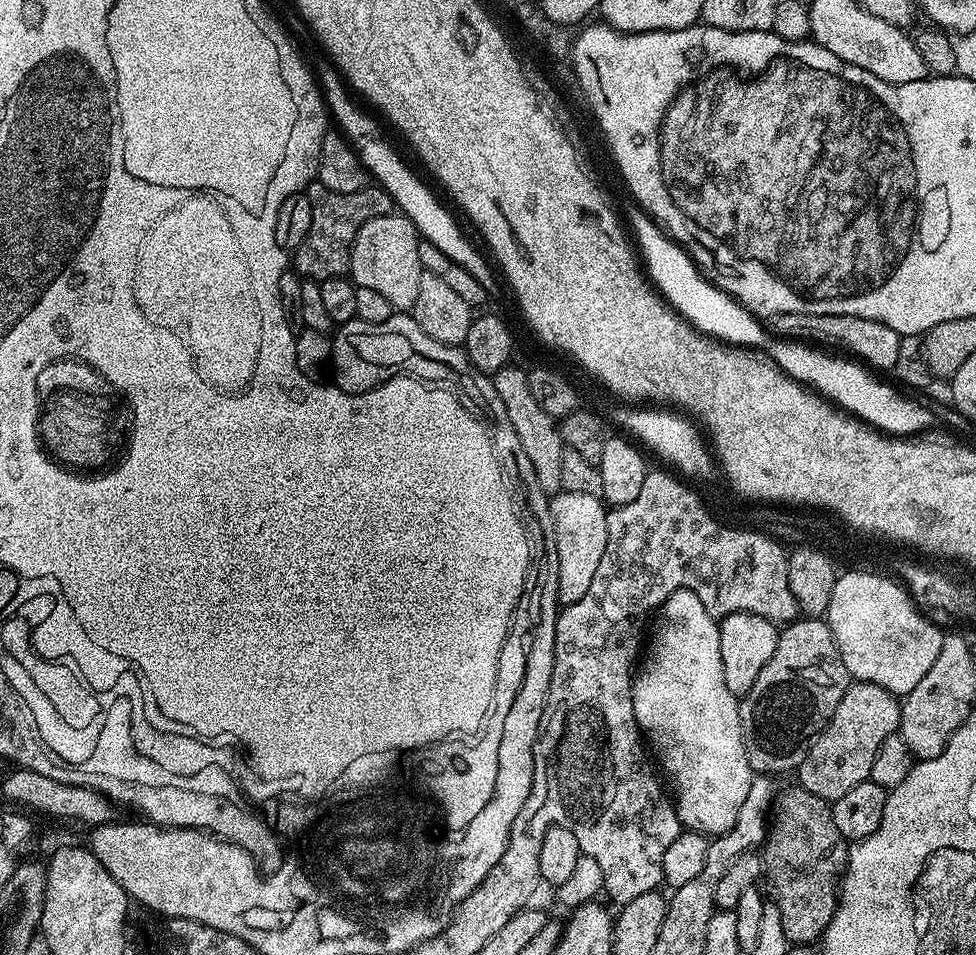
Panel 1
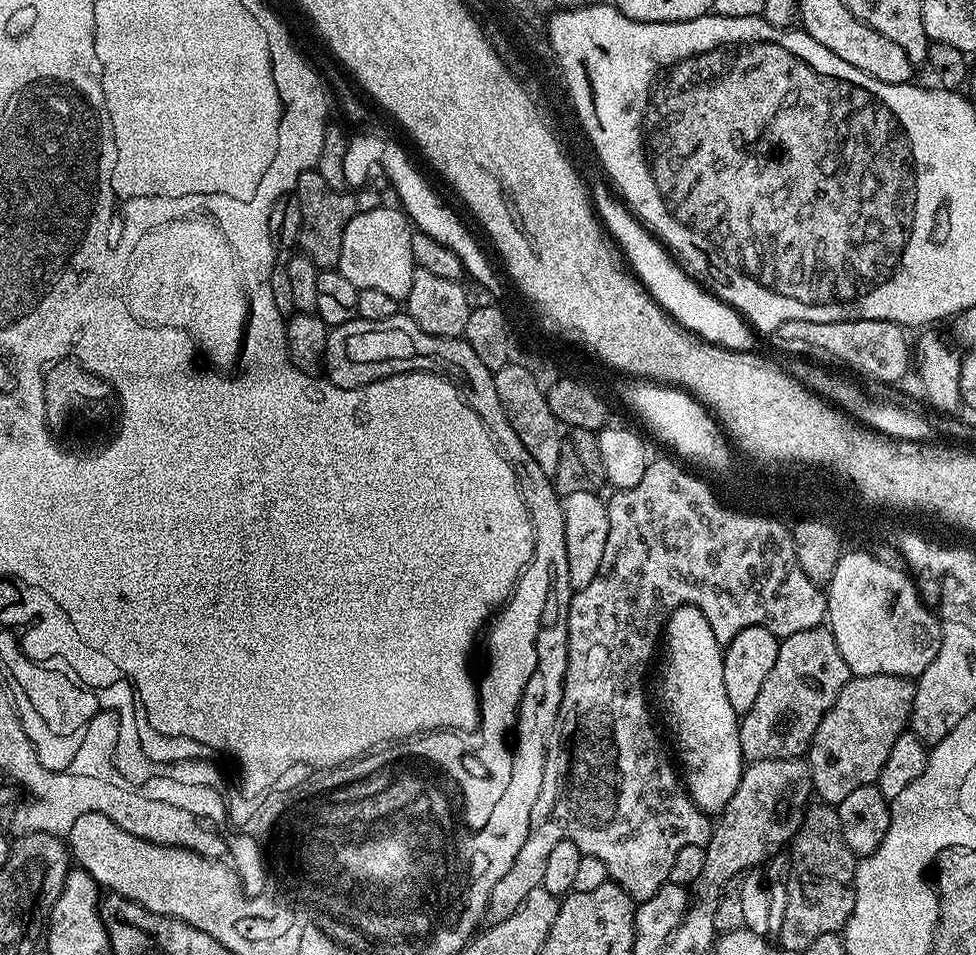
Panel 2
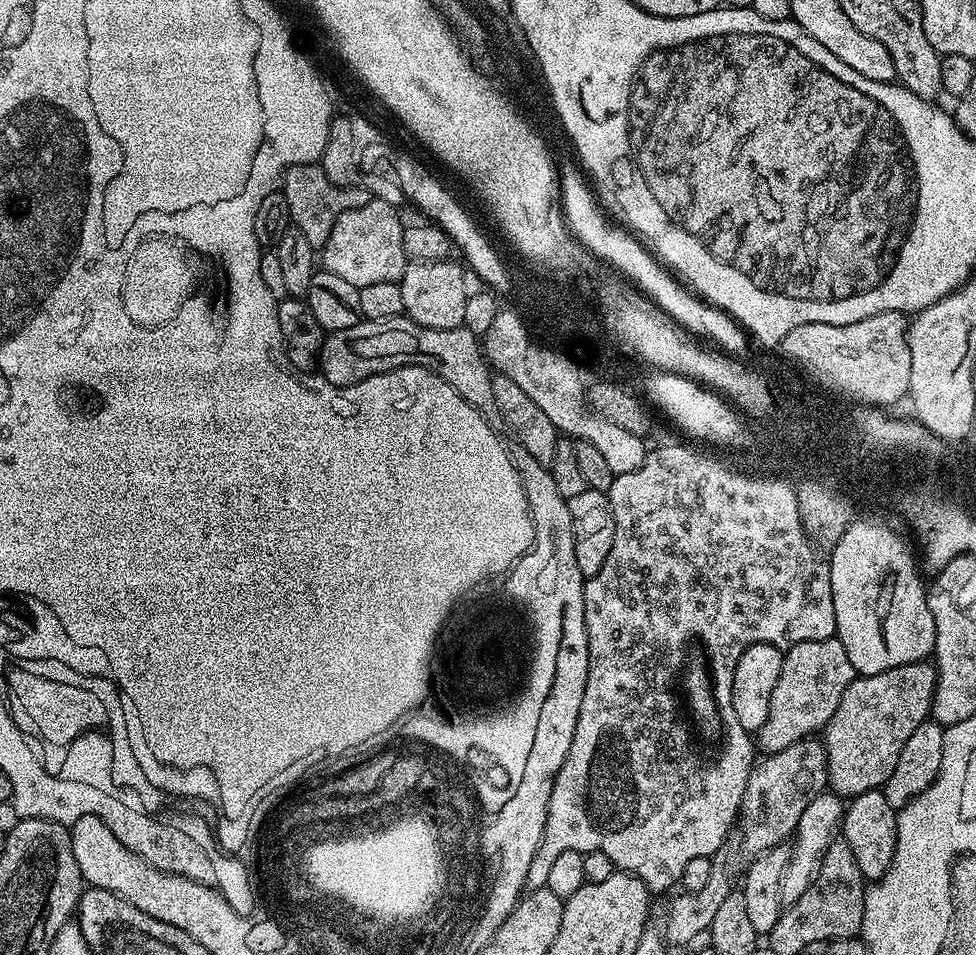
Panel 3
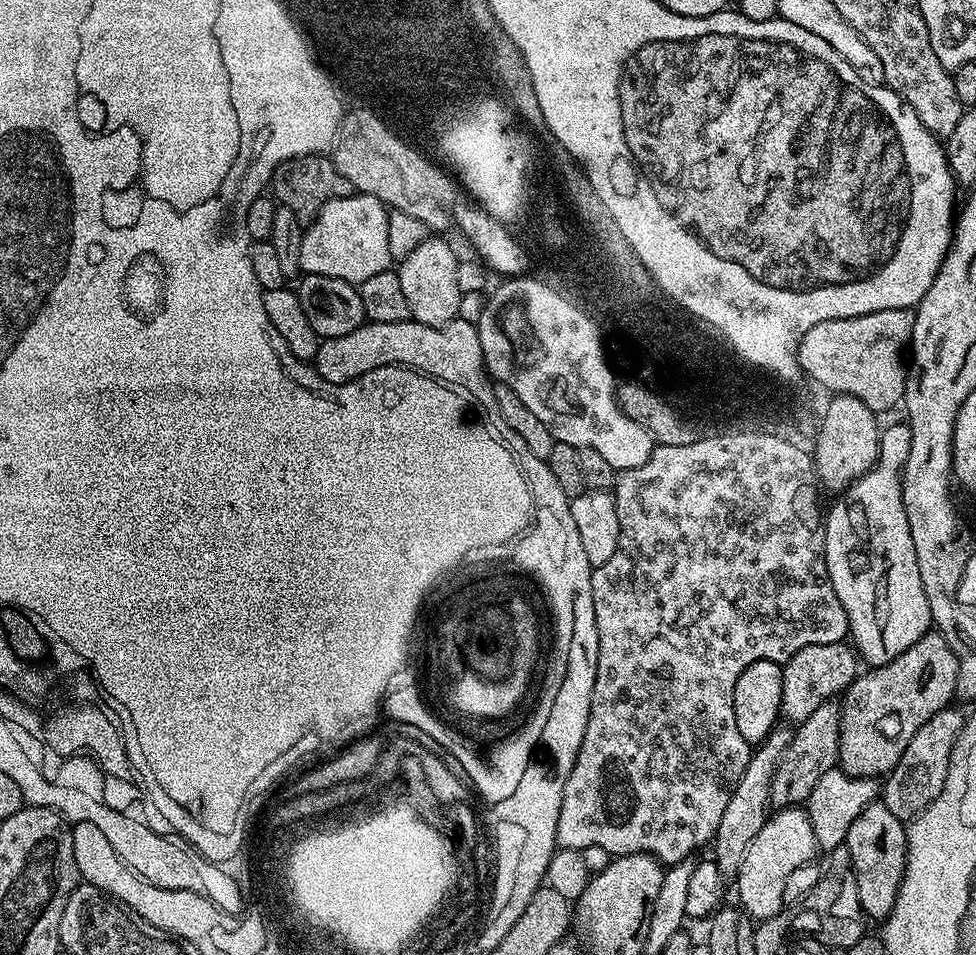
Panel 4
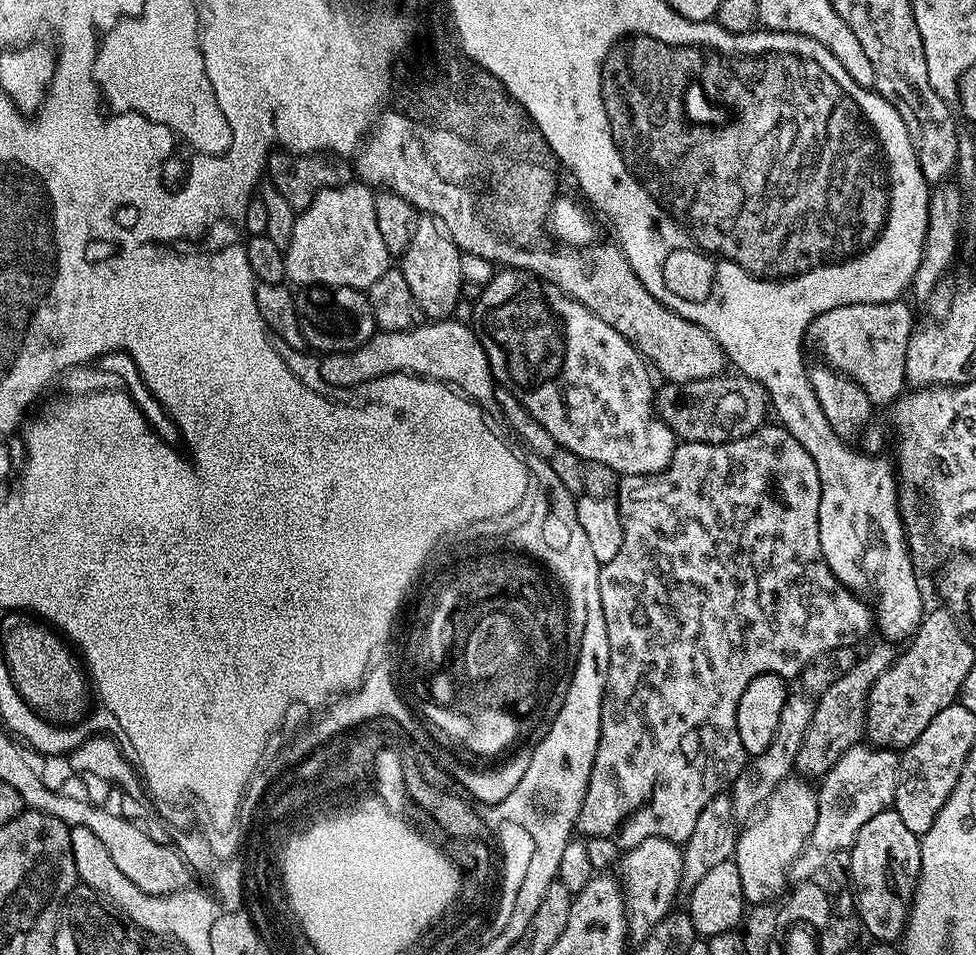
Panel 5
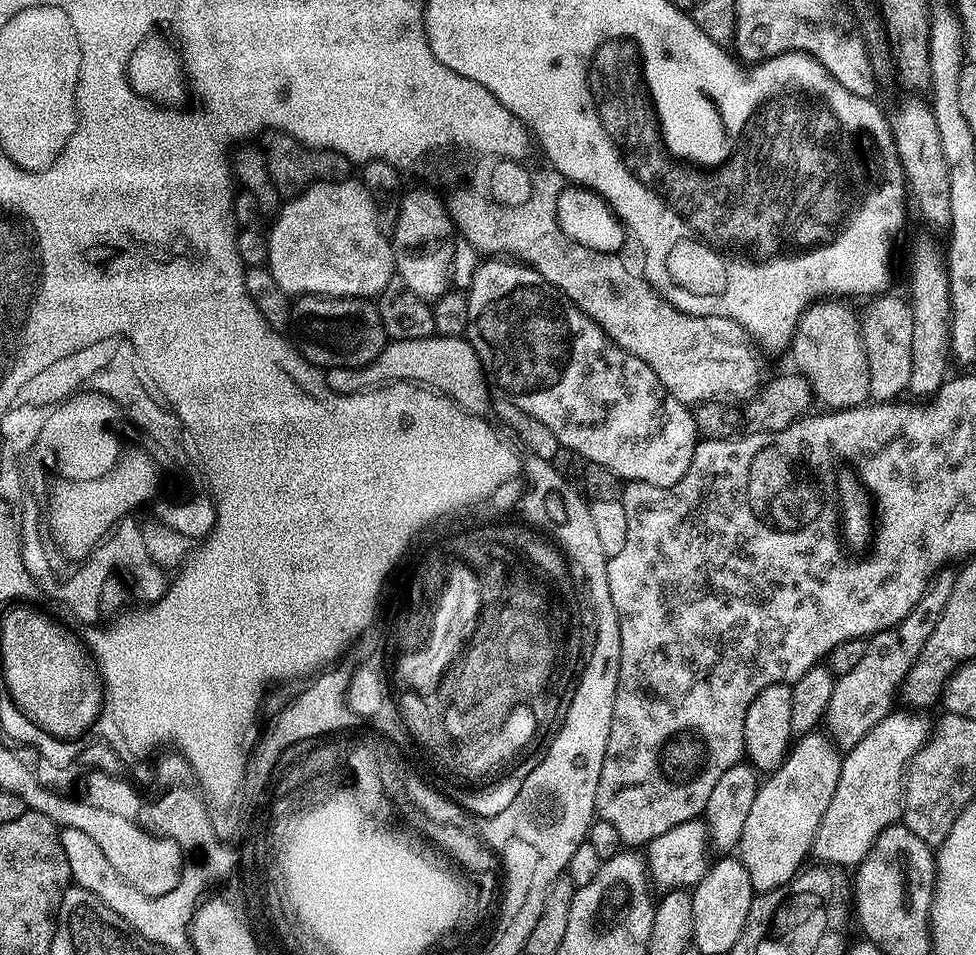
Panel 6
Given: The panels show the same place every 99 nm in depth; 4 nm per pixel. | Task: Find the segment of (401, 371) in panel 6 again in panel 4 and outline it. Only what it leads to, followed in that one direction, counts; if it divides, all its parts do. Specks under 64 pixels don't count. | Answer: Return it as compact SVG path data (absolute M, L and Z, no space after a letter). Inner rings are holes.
M414 319L406 322L365 322L358 330L342 334L342 338L321 340L314 361L316 373L331 384L359 382L370 370L382 366L401 364L404 368L415 368L425 376L434 376L441 384L447 384L461 393L473 396L480 408L494 422L502 421L502 410L494 398L494 383L484 364L482 342L478 338L475 323L454 319L440 328L420 324Z

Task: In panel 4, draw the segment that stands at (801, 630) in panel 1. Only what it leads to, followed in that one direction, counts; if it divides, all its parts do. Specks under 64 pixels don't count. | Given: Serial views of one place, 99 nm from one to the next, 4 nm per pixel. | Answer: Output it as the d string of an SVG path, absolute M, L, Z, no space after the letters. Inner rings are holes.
M847 643L802 646L802 650L798 650L798 654L794 654L794 658L790 658L782 666L784 677L780 711L783 719L793 720L788 722L799 726L806 718L810 718L810 714L814 714L814 710L818 710L818 706L822 706L837 694L847 692L858 675L856 664L858 665L857 653Z

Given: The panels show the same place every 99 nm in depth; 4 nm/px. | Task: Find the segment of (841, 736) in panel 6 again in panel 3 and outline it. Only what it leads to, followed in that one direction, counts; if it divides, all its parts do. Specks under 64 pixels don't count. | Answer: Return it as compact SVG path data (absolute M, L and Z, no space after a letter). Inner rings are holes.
M809 738L786 746L786 750L767 753L764 761L757 763L746 782L746 794L742 798L738 817L740 844L748 858L755 858L771 848L791 841L796 835L802 813L828 783L828 767L823 743Z

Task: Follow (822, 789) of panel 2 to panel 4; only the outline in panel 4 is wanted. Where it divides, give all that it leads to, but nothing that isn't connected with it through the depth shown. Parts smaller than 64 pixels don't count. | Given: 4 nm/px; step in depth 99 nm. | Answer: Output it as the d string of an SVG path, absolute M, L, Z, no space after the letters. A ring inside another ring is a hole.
M930 630L894 662L869 667L853 680L840 704L839 767L851 776L887 777L898 766L902 750L918 734L918 726L949 707L956 696L959 662L936 630Z

